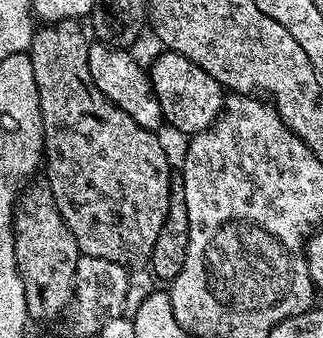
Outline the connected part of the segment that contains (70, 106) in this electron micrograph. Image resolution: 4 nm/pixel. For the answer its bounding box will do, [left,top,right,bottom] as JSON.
[29,20,173,266]

